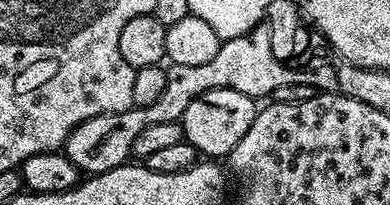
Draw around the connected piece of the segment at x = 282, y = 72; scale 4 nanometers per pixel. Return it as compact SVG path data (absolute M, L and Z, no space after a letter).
M254 25L246 35L224 40L219 53L215 53L207 65L170 66L165 73L165 88L159 93L159 101L151 101L149 107L131 106L123 113L103 113L80 123L67 137L63 153L86 176L101 175L122 166L132 156L135 137L139 137L147 125L180 121L187 105L211 89L235 89L235 93L261 101L264 95L266 98L272 96L275 89L283 89L283 85L297 85L293 70L272 55L268 26Z

